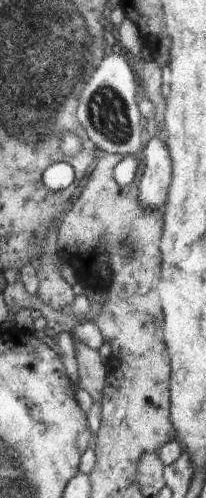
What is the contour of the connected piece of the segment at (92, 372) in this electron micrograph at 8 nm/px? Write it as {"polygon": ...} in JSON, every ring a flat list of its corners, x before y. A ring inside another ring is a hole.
{"polygon":[[73,337,78,365,78,386,92,397,93,403,101,403,104,386,106,385,107,365,101,362,98,351,86,347]]}

